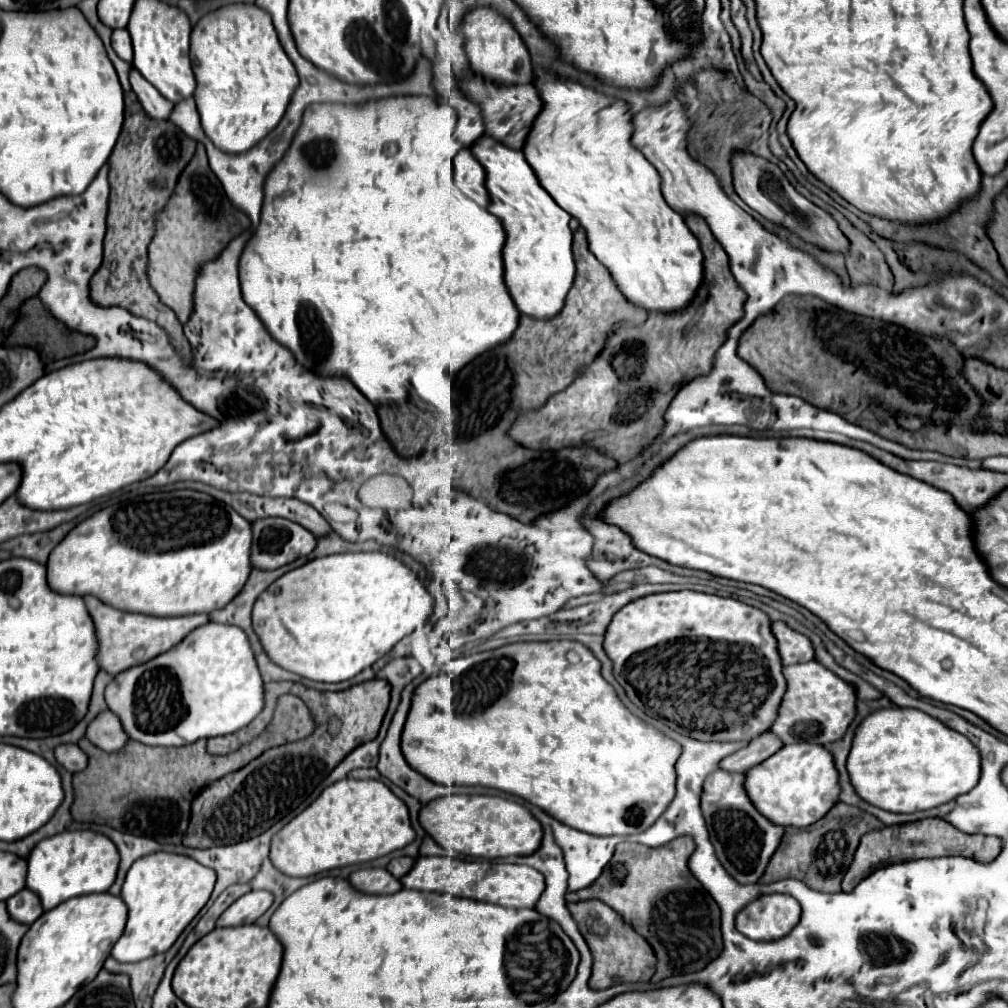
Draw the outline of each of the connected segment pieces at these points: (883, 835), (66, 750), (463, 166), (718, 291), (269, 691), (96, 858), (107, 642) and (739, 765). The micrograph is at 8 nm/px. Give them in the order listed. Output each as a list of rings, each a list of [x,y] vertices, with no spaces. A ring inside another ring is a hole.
[[[922,819],[916,823],[890,825],[890,827],[862,835],[860,845],[858,845],[856,855],[854,855],[854,861],[842,879],[842,891],[852,891],[864,877],[874,873],[882,865],[902,863],[902,861],[910,861],[910,859],[926,859],[926,857],[948,857],[948,855],[970,857],[974,861],[986,863],[1000,853],[1000,847],[1002,847],[1000,839],[986,837],[986,835],[962,833],[956,827],[952,827],[950,823],[946,823],[944,819]]]
[[[66,743],[66,745],[58,745],[56,751],[56,761],[70,773],[82,771],[86,767],[86,753],[76,745],[76,743]]]
[[[470,149],[458,151],[458,155],[454,157],[454,173],[456,173],[456,187],[464,195],[468,195],[468,199],[478,203],[480,207],[486,207],[490,203],[488,191],[484,187],[486,173],[482,165],[474,159]]]
[[[694,213],[686,215],[684,221],[688,229],[694,233],[694,237],[698,237],[700,249],[704,253],[704,279],[690,307],[684,307],[682,311],[676,313],[648,311],[648,319],[638,327],[630,323],[618,323],[618,327],[614,327],[614,331],[608,335],[606,347],[598,353],[598,357],[590,365],[586,365],[580,371],[580,377],[576,377],[576,381],[568,389],[552,395],[538,409],[522,411],[522,415],[514,419],[514,427],[510,427],[510,437],[514,441],[530,449],[560,449],[588,441],[614,461],[624,463],[632,459],[642,447],[646,447],[646,433],[660,433],[662,415],[668,409],[670,401],[674,399],[676,391],[688,379],[706,375],[712,369],[714,353],[724,343],[726,329],[744,315],[742,303],[746,301],[746,293],[736,283],[728,267],[728,255],[710,233],[706,221]]]
[[[372,679],[358,683],[350,689],[330,693],[330,691],[316,691],[306,689],[300,683],[292,681],[280,681],[280,683],[264,683],[264,699],[266,707],[262,709],[262,715],[250,723],[250,727],[242,727],[242,731],[236,731],[234,735],[222,735],[218,739],[210,739],[206,749],[212,755],[224,755],[230,751],[236,751],[244,743],[250,743],[254,737],[258,737],[264,727],[270,723],[276,699],[284,693],[298,695],[306,707],[310,709],[310,715],[316,723],[316,729],[306,739],[286,743],[280,747],[272,747],[264,751],[258,759],[248,763],[236,773],[230,773],[206,789],[202,789],[196,799],[192,801],[192,817],[188,831],[184,835],[186,847],[216,847],[216,845],[230,845],[240,843],[246,839],[252,839],[260,835],[262,831],[268,831],[274,823],[278,823],[282,817],[286,817],[290,811],[294,811],[312,791],[318,787],[330,771],[358,745],[372,741],[378,735],[382,717],[388,709],[390,701],[390,683],[382,679]],[[312,759],[318,763],[322,759],[322,775],[314,773]]]
[[[90,829],[64,831],[54,837],[42,839],[32,849],[28,857],[26,887],[32,889],[42,899],[42,907],[48,911],[66,899],[108,891],[116,879],[118,863],[120,863],[118,849],[106,835]]]
[[[92,595],[84,597],[86,609],[90,611],[96,635],[98,635],[98,667],[108,675],[118,675],[134,665],[146,663],[156,655],[172,649],[180,643],[192,629],[208,623],[208,615],[186,615],[186,617],[150,617],[140,613],[126,613],[118,611],[102,601],[94,599]]]
[[[766,731],[766,733],[758,735],[756,739],[752,739],[740,751],[736,751],[736,753],[728,755],[726,759],[722,759],[722,763],[718,767],[724,769],[724,771],[734,771],[734,773],[742,771],[744,773],[750,767],[754,767],[754,765],[762,763],[764,759],[768,759],[770,755],[774,755],[782,745],[784,743],[776,735],[772,735],[770,731]]]

